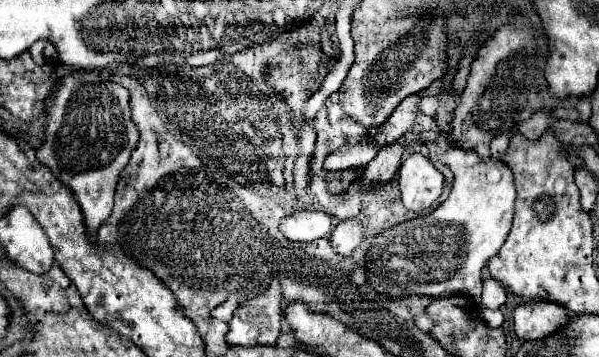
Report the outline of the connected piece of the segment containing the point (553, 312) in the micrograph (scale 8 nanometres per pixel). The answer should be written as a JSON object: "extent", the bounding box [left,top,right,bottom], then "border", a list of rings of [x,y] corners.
{"extent":[514,301,568,339],"border":[[[528,301],[514,307],[514,333],[518,339],[540,339],[568,321],[566,309],[552,301]]]}

